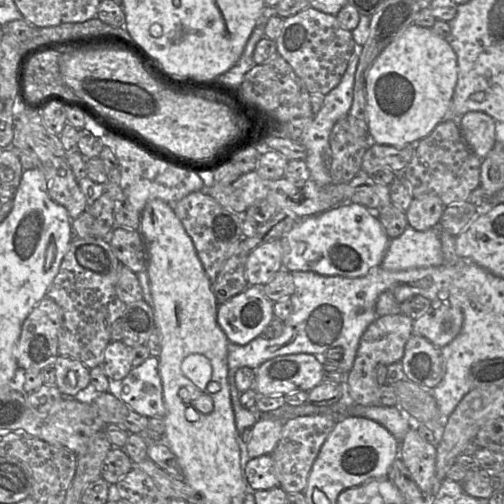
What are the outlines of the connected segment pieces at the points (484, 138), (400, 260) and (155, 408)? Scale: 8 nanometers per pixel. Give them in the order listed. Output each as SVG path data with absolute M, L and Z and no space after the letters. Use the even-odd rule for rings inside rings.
M470 111L458 121L462 136L473 152L482 160L496 142L496 122L481 111Z
M407 226L397 238L390 239L381 267L388 271L436 267L444 264L438 230L417 231Z
M150 356L143 364L132 368L122 380L122 401L148 419L165 416L163 387L158 366L159 359Z

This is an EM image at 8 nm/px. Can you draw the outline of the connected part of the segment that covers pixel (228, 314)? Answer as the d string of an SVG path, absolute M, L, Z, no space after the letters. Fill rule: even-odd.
M249 285L240 294L218 305L217 322L229 342L247 345L262 334L262 331L274 316L273 308L274 304L263 293L263 286Z

